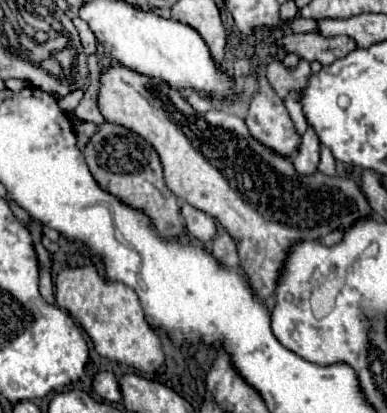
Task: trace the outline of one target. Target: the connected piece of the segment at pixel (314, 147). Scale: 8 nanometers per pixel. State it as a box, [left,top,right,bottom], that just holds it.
[293,126,319,174]

